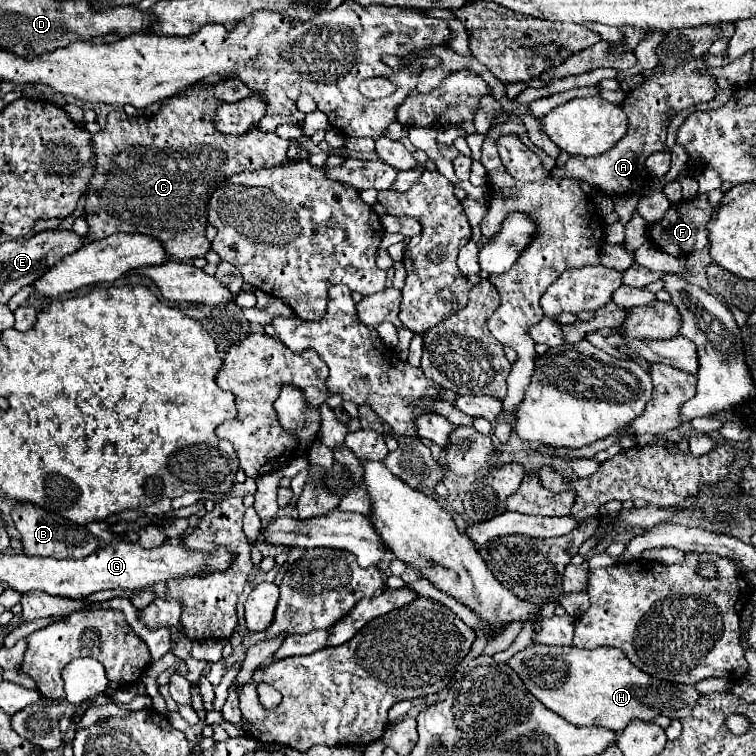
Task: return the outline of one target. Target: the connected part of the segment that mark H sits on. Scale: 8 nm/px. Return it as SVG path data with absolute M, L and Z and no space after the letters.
M530 645L524 651L516 653L508 665L520 675L534 697L538 697L550 711L558 713L578 727L598 725L620 733L634 719L646 723L656 715L684 719L690 715L698 701L698 691L694 685L654 679L652 675L646 675L634 667L624 651L618 651L614 647L578 649Z

